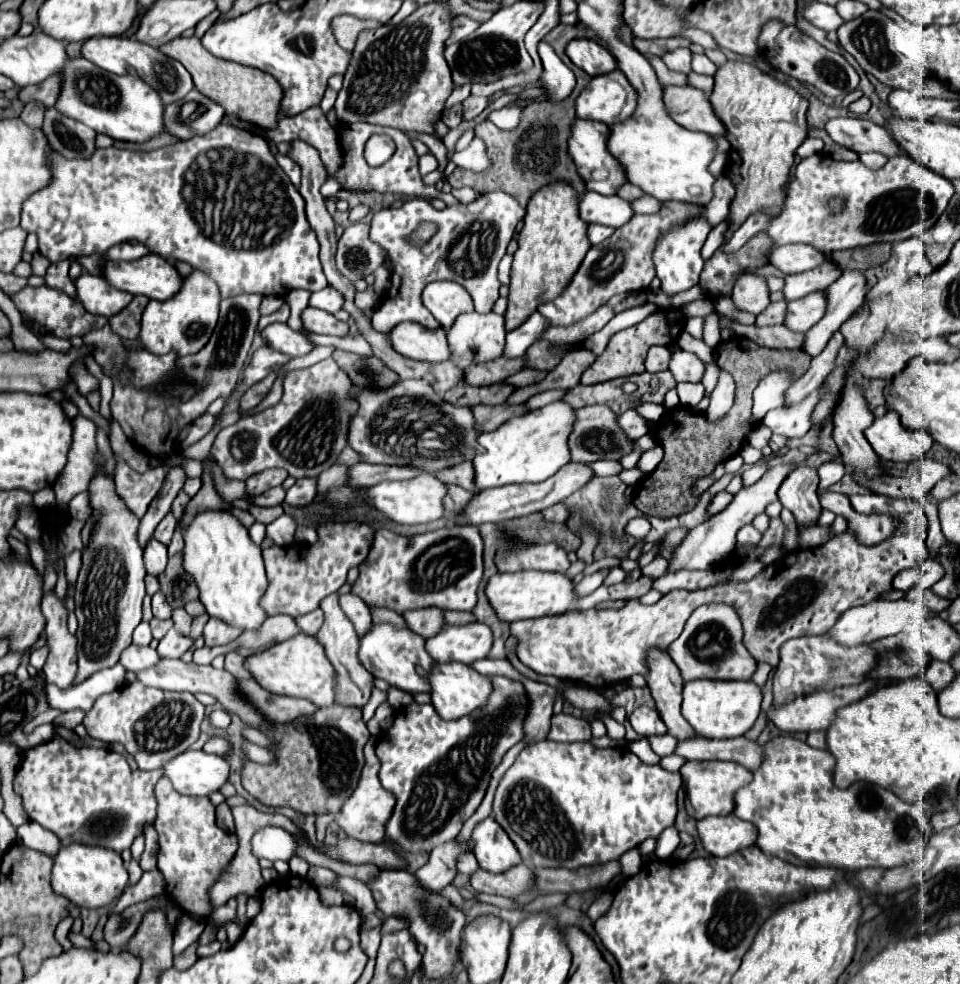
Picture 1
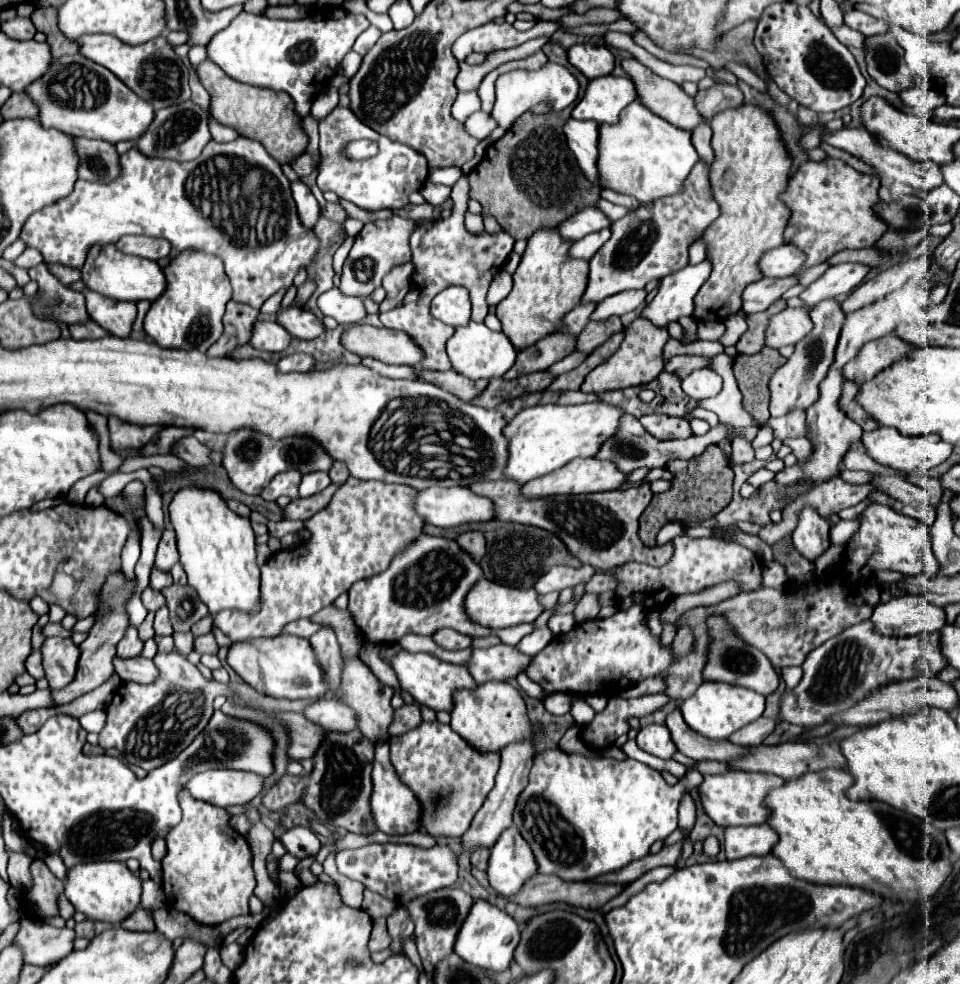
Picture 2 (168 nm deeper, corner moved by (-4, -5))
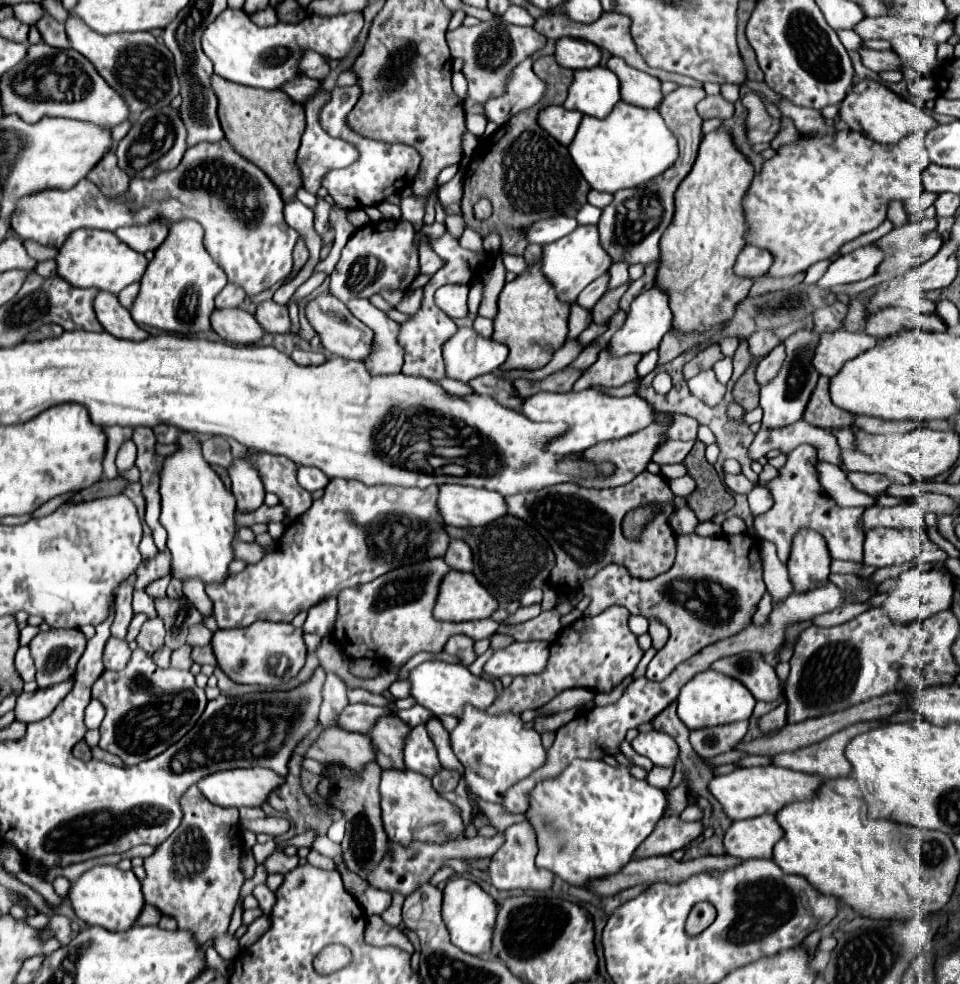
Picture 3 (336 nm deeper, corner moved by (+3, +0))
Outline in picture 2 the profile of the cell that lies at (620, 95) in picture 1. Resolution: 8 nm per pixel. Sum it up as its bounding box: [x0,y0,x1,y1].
[574,75,636,123]

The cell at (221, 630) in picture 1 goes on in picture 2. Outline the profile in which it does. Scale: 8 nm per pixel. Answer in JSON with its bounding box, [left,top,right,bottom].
[214,477,424,643]

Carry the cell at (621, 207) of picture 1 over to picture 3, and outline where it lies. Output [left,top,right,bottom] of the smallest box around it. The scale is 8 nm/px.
[525,216,577,246]

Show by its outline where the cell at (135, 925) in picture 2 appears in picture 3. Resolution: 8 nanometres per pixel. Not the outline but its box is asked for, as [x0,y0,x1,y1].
[137,906,161,926]

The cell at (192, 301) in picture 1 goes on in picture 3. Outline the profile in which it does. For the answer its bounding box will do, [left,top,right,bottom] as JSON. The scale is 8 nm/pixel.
[129,218,225,336]

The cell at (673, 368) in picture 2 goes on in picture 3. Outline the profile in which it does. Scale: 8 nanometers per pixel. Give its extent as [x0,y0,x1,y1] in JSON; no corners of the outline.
[685,346,725,380]

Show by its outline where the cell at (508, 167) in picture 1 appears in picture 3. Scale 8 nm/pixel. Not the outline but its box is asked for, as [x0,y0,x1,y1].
[461,56,591,254]

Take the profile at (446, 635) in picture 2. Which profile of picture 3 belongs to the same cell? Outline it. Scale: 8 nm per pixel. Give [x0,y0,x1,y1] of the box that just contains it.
[445,636,475,666]

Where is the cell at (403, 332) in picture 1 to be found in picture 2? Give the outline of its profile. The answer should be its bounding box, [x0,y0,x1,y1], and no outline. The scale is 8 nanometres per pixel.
[342,325,424,367]

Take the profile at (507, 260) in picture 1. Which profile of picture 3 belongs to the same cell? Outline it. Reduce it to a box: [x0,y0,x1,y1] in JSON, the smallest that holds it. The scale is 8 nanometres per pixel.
[469,284,483,316]

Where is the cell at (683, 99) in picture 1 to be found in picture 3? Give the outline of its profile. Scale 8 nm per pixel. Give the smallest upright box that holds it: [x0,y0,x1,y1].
[607,58,661,108]

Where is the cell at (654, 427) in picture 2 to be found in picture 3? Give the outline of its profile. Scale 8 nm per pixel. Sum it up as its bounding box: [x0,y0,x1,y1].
[667,416,699,440]

